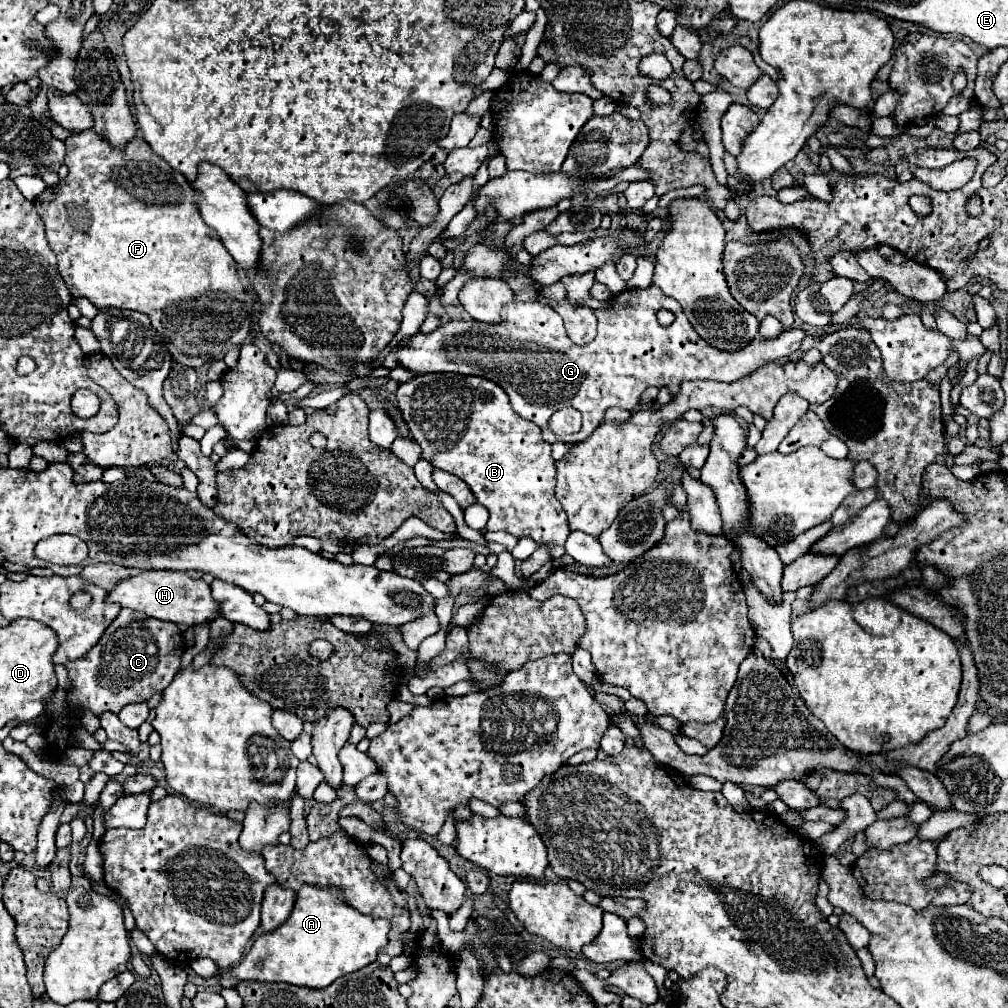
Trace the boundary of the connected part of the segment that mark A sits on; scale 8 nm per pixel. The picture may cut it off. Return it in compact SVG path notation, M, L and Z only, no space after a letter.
M303 885L297 891L293 913L289 915L289 919L281 927L277 927L275 931L259 935L253 941L249 953L241 957L239 965L221 971L221 987L235 989L239 985L239 981L289 983L289 985L307 987L307 989L329 987L335 979L373 963L377 957L377 951L387 945L389 927L391 925L387 919L375 919L375 917L363 915L363 913L355 911L353 907L345 905L339 889L323 889L323 887L315 887L315 885Z

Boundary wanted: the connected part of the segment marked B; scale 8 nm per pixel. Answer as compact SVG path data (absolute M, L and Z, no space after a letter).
M419 375L407 383L401 383L397 393L397 409L407 423L407 429L423 449L423 459L433 467L449 471L463 479L477 501L489 509L487 531L507 531L515 537L531 537L537 545L551 545L551 559L565 555L565 539L569 535L567 515L555 499L555 461L551 457L551 445L543 441L541 429L519 417L507 393L483 377L471 375Z

